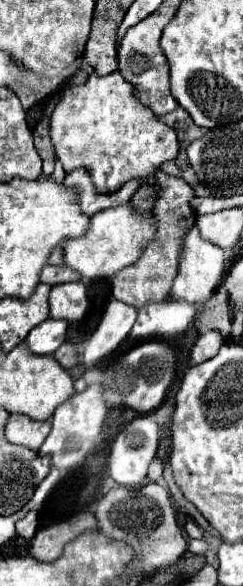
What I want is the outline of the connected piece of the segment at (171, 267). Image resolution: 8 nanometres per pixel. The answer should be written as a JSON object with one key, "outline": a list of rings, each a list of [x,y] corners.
{"outline":[[[158,171],[156,187],[158,187],[158,197],[156,197],[156,205],[152,211],[154,219],[156,219],[154,241],[150,241],[150,245],[144,249],[142,257],[134,265],[118,271],[116,277],[112,279],[114,297],[122,303],[134,305],[136,309],[140,309],[152,301],[164,301],[170,297],[172,279],[178,273],[178,261],[180,261],[180,253],[182,253],[184,235],[196,221],[196,213],[190,207],[190,201],[194,199],[194,189],[184,179]]]}

